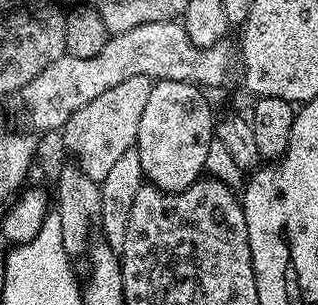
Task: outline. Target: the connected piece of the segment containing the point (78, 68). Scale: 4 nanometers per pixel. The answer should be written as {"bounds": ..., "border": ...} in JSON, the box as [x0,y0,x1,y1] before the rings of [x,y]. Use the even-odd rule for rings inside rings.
{"bounds":[19,20,206,133],"border":[[[179,20],[166,22],[142,23],[141,26],[133,27],[128,31],[109,36],[106,47],[98,51],[98,55],[92,55],[90,59],[78,59],[67,55],[59,57],[42,75],[38,75],[25,89],[20,90],[19,100],[24,100],[28,108],[28,121],[36,129],[48,133],[51,129],[63,130],[64,124],[90,99],[98,99],[98,95],[110,91],[110,87],[118,87],[126,79],[134,79],[134,75],[146,75],[153,82],[158,81],[187,81],[189,85],[196,85],[196,79],[206,79],[206,69],[194,69],[194,67],[206,67],[206,61],[192,61],[192,48],[196,46],[190,43],[190,35],[186,35],[183,24]]]}

